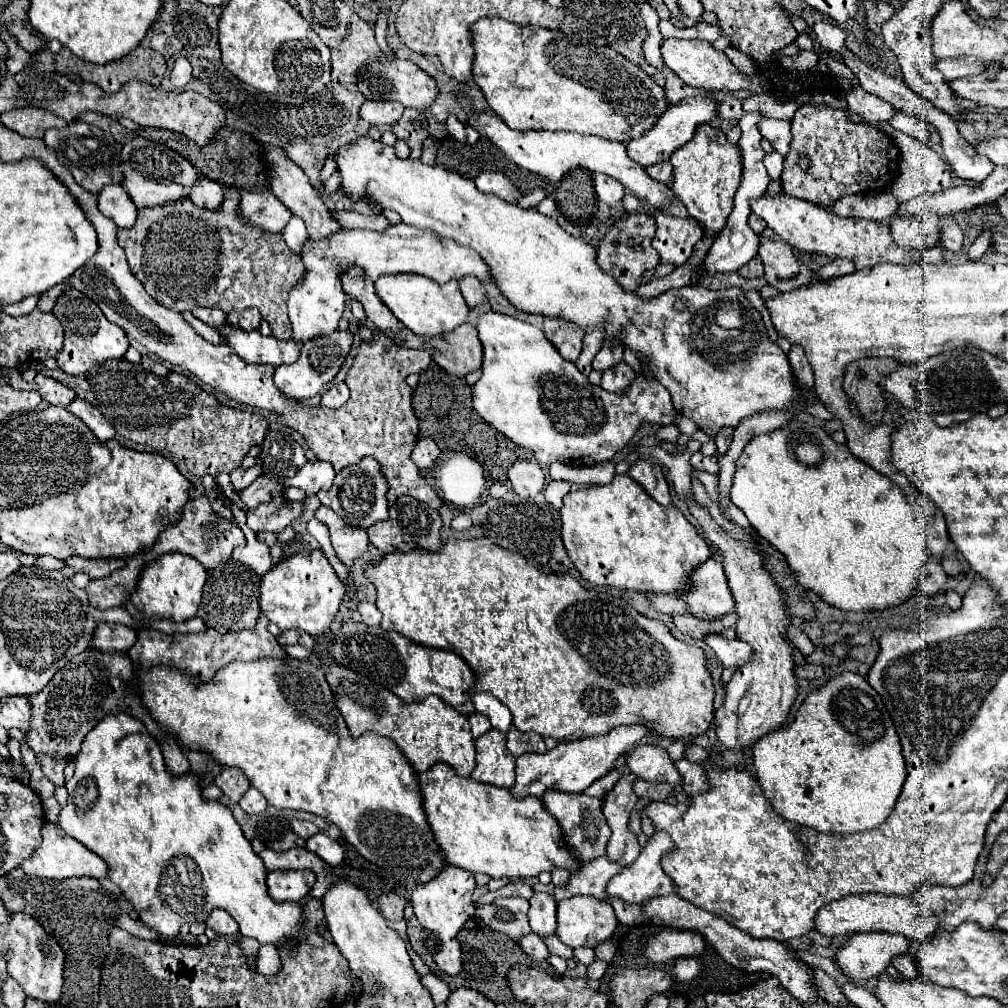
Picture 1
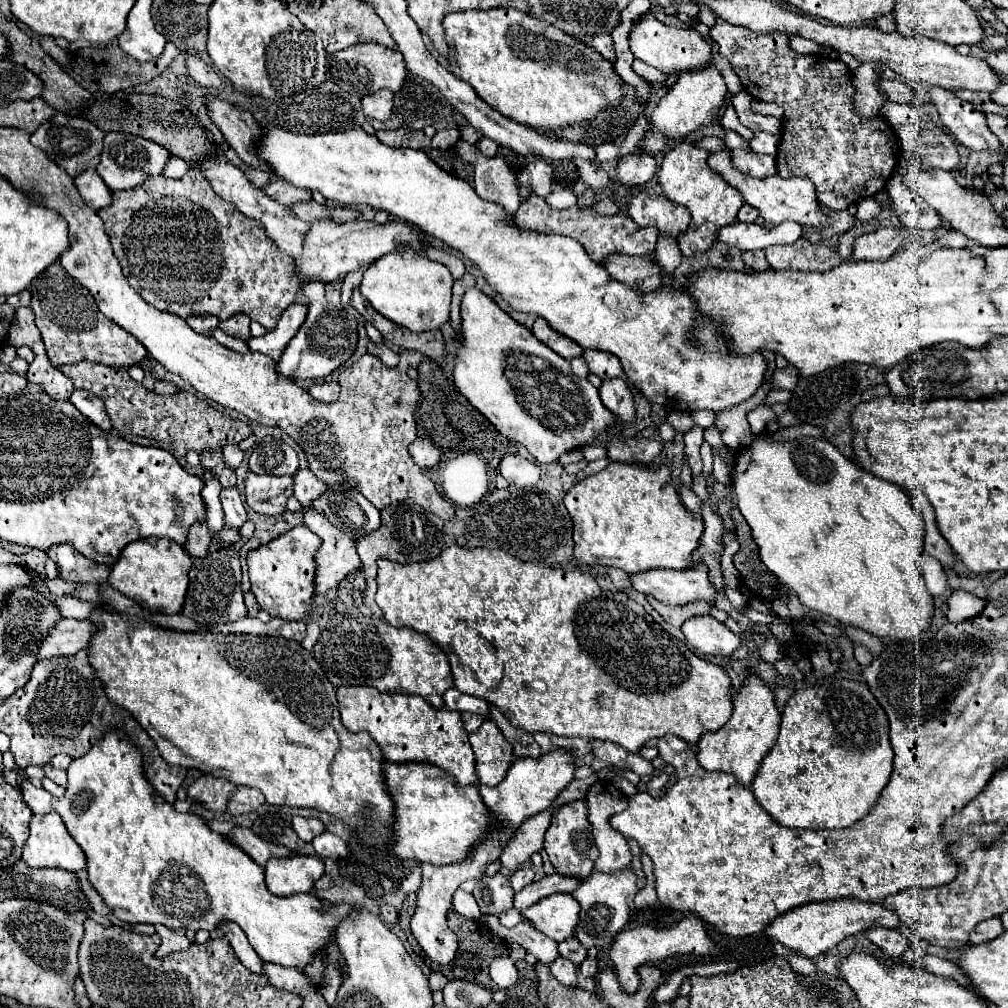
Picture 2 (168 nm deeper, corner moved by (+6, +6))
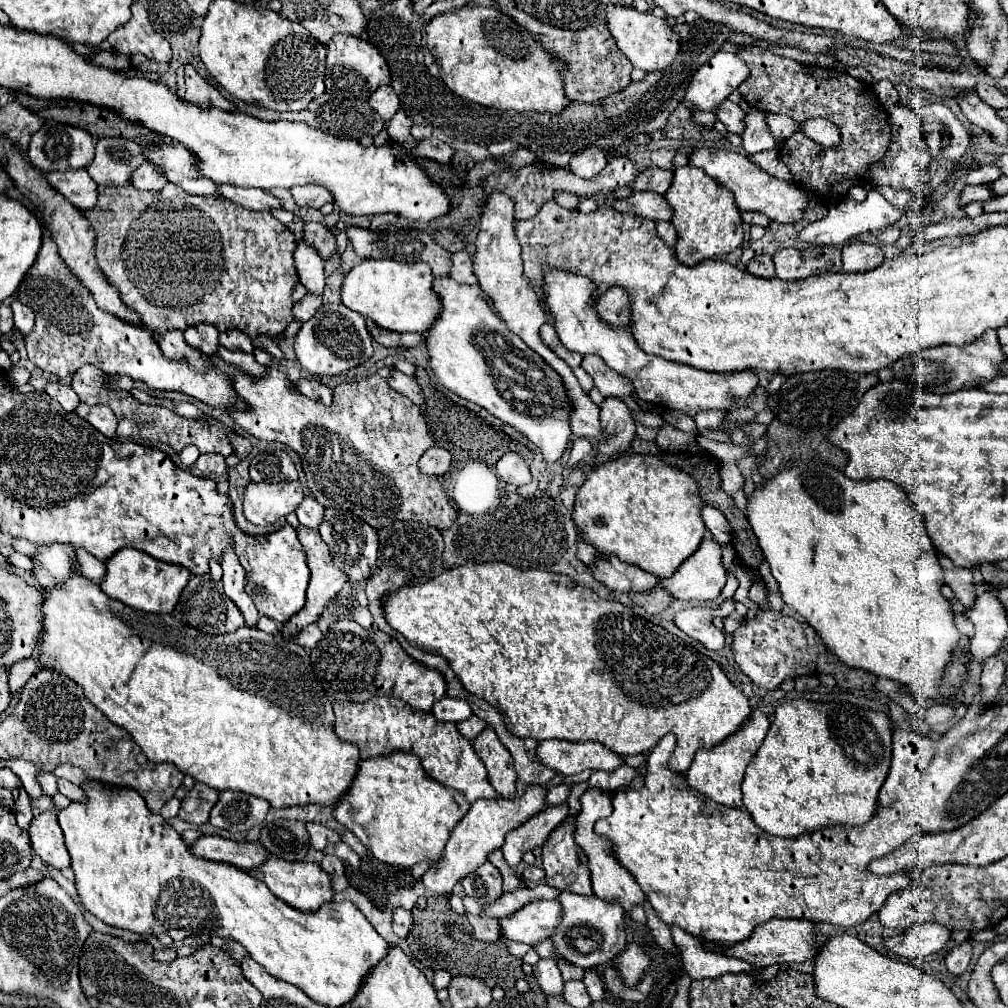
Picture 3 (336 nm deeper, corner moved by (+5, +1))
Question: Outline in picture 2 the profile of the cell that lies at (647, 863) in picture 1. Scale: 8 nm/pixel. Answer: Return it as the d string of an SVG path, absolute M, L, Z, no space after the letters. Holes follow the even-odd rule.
M627 867L621 869L617 873L601 873L601 871L593 871L593 875L589 879L585 879L575 891L573 897L579 901L581 905L581 921L575 929L575 937L589 949L589 947L607 947L613 943L615 935L625 927L625 923L629 921L629 913L633 909L633 899L639 891L637 887L637 873Z

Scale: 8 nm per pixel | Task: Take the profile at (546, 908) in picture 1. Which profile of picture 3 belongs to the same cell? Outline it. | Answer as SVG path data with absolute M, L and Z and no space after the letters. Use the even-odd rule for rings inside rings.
M552 958L540 960L534 966L532 974L544 994L548 994L548 996L562 996L564 994L564 980L562 980L560 970Z

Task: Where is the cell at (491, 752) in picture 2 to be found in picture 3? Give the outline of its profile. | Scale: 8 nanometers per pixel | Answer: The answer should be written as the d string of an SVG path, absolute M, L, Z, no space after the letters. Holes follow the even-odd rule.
M486 726L478 734L478 738L472 742L472 746L474 746L478 758L484 762L488 776L490 776L490 784L494 786L494 790L506 800L516 798L516 786L514 786L516 770L512 764L512 756L502 746L502 742L494 734L494 730L490 726Z

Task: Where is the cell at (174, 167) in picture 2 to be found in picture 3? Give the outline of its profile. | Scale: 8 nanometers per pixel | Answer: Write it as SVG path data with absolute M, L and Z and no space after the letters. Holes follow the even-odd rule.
M146 162L132 174L132 180L130 180L130 186L140 190L150 190L150 192L158 192L164 184L166 184L166 178L158 176L158 172L152 170L152 166Z

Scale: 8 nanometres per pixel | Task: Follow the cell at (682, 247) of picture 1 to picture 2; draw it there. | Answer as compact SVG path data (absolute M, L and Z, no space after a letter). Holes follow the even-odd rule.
M637 193L629 201L629 217L637 225L653 225L661 235L673 239L677 239L691 221L691 213L685 207L667 197L651 197L647 193Z

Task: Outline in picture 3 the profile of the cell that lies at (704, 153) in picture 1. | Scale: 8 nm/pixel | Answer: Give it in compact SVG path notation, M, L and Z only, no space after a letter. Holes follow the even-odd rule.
M690 164L676 168L674 182L664 198L674 212L672 224L678 234L674 252L678 262L694 266L706 258L724 256L742 244L742 218L738 208L734 206L732 192L718 186L718 182L708 178L700 168L694 168Z

